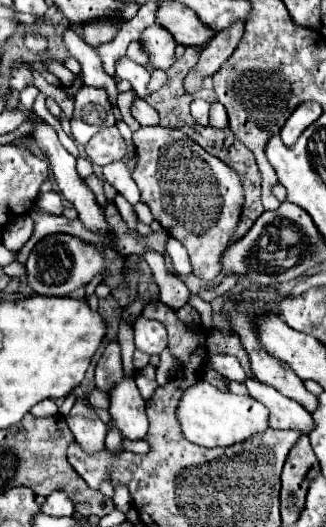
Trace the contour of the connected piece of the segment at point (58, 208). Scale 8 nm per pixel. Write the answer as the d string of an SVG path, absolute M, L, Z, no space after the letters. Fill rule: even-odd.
M50 190L50 192L46 192L46 194L40 194L36 204L38 204L42 210L46 210L48 214L62 216L62 210L64 210L64 206L62 206L62 198L60 198L60 194L54 192L54 190Z

